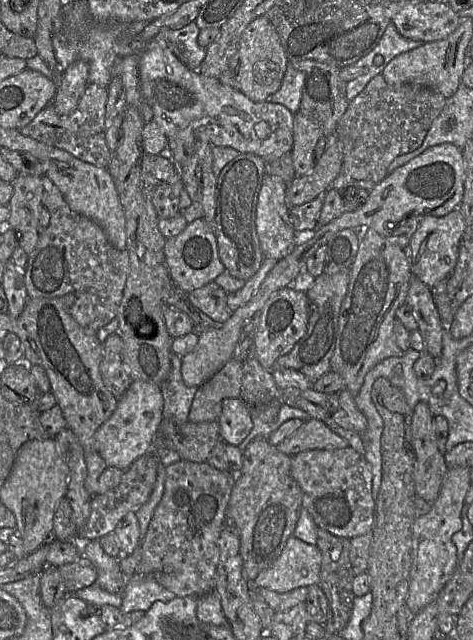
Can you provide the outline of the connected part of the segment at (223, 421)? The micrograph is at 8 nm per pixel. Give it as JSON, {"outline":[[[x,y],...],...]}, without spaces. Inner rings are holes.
{"outline":[[[240,397],[224,399],[217,422],[221,440],[239,446],[253,427],[250,406]]]}

